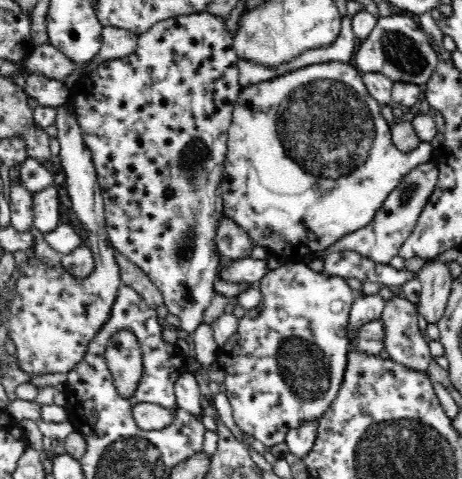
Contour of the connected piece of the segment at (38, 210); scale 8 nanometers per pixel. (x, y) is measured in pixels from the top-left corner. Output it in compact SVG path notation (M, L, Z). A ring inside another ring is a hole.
M56 186L46 187L42 191L32 193L34 202L33 225L42 233L54 231L60 221L60 199Z

